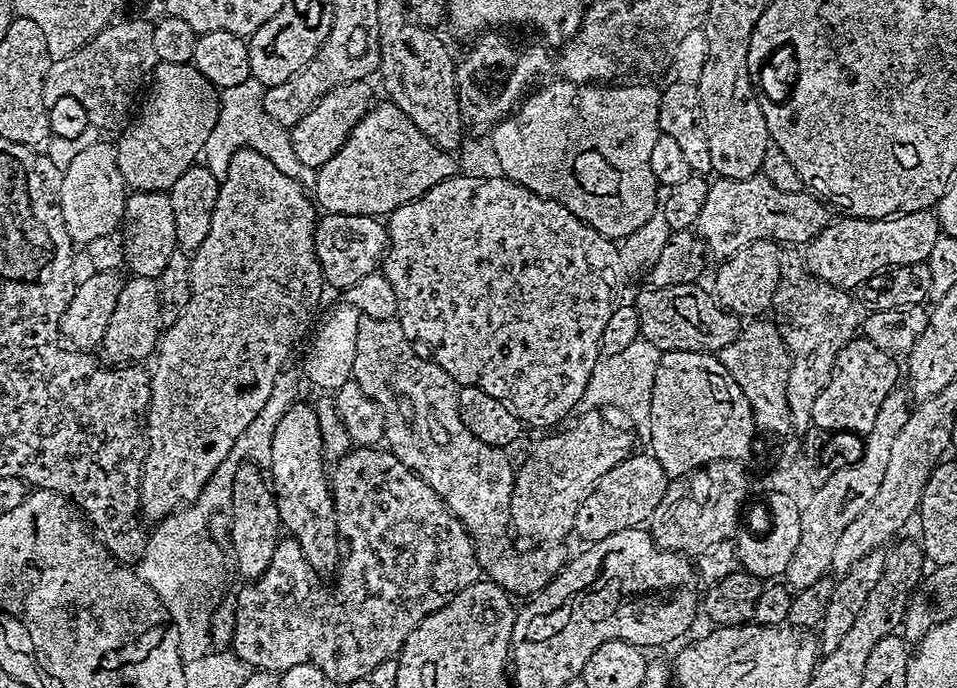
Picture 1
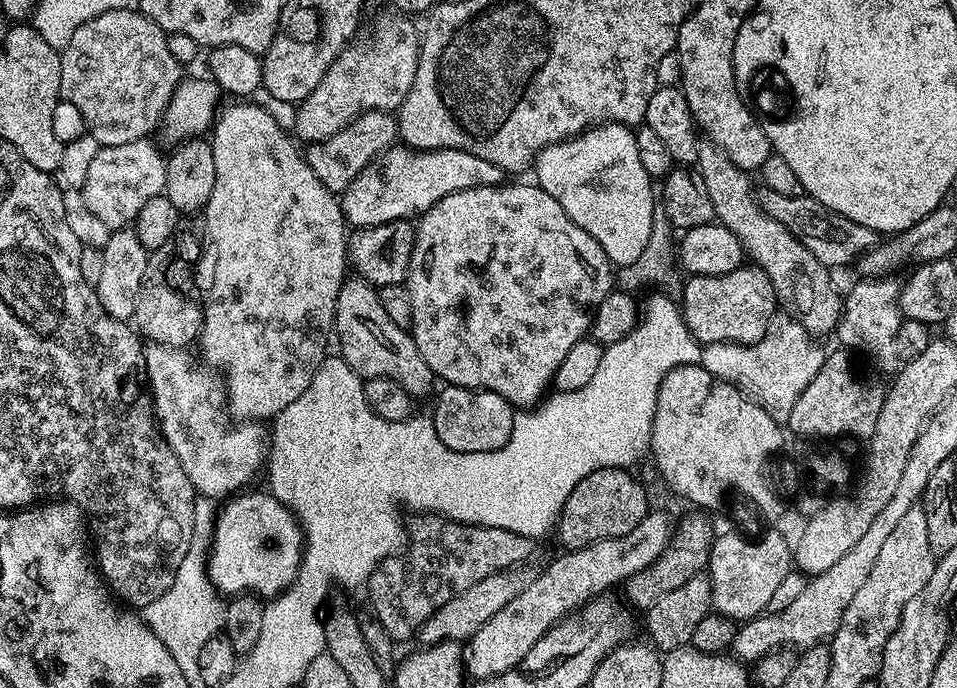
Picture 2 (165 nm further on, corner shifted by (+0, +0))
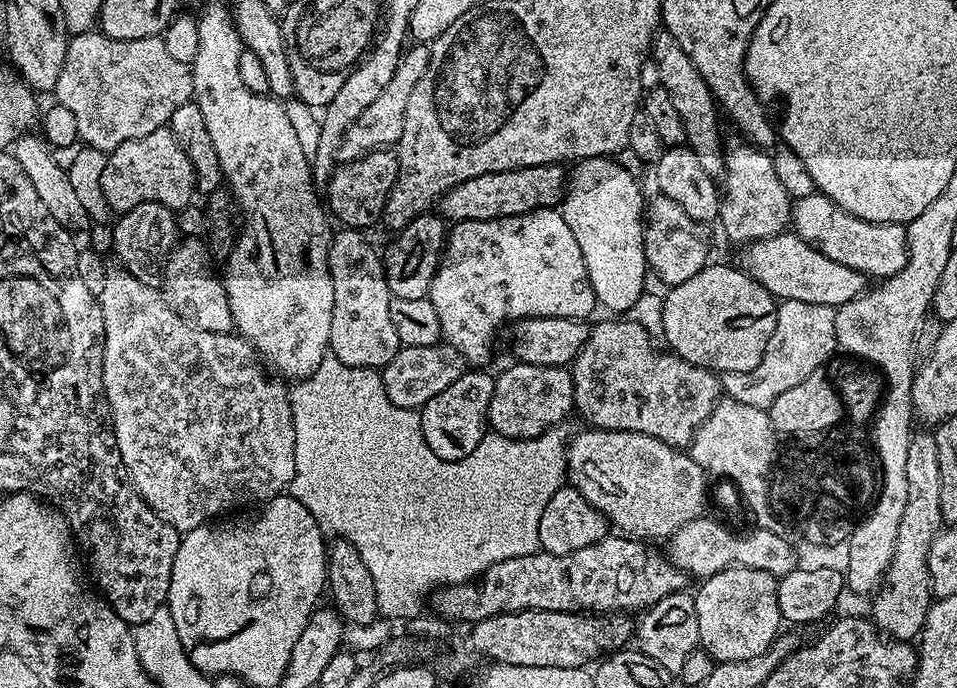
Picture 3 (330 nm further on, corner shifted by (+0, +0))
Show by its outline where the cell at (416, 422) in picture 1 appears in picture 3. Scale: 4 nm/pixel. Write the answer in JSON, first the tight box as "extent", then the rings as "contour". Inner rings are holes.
{"extent":[328,227,401,370],"contour":[[[345,227],[332,237],[332,245],[328,248],[328,265],[330,278],[334,282],[334,310],[330,318],[331,355],[337,356],[346,366],[351,368],[375,368],[382,370],[401,350],[398,333],[394,330],[394,322],[390,322],[390,302],[394,299],[388,290],[384,277],[384,262],[381,253],[364,237],[363,231]]]}

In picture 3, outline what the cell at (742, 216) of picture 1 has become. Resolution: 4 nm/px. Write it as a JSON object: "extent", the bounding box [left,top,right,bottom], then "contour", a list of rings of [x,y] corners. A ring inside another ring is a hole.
{"extent":[790,194,908,281],"contour":[[[819,194],[807,196],[793,203],[790,228],[802,238],[802,242],[826,254],[826,258],[834,258],[834,262],[842,262],[842,266],[858,270],[865,278],[882,281],[888,276],[898,274],[898,270],[906,266],[908,230],[905,225],[866,222],[842,210],[842,206],[838,206],[830,198]]]}

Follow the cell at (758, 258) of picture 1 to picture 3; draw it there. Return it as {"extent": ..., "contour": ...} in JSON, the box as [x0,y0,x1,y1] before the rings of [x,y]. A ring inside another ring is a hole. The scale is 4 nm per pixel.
{"extent":[660,262,777,374],"contour":[[[709,262],[694,278],[686,282],[673,284],[663,293],[662,326],[660,332],[669,349],[694,366],[702,366],[710,371],[723,374],[726,372],[745,372],[754,370],[766,354],[766,342],[774,334],[776,325],[777,299],[765,290],[759,282],[744,271],[743,267],[731,268],[728,264]]]}

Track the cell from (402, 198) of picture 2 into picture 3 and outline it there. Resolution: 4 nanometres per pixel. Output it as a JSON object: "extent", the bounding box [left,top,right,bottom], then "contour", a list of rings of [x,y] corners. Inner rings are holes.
{"extent":[438,164,566,222],"contour":[[[547,164],[533,168],[515,168],[509,172],[487,172],[445,192],[438,201],[439,215],[448,222],[493,220],[499,216],[517,216],[523,212],[532,212],[536,208],[559,205],[566,191],[564,171],[561,165]]]}

